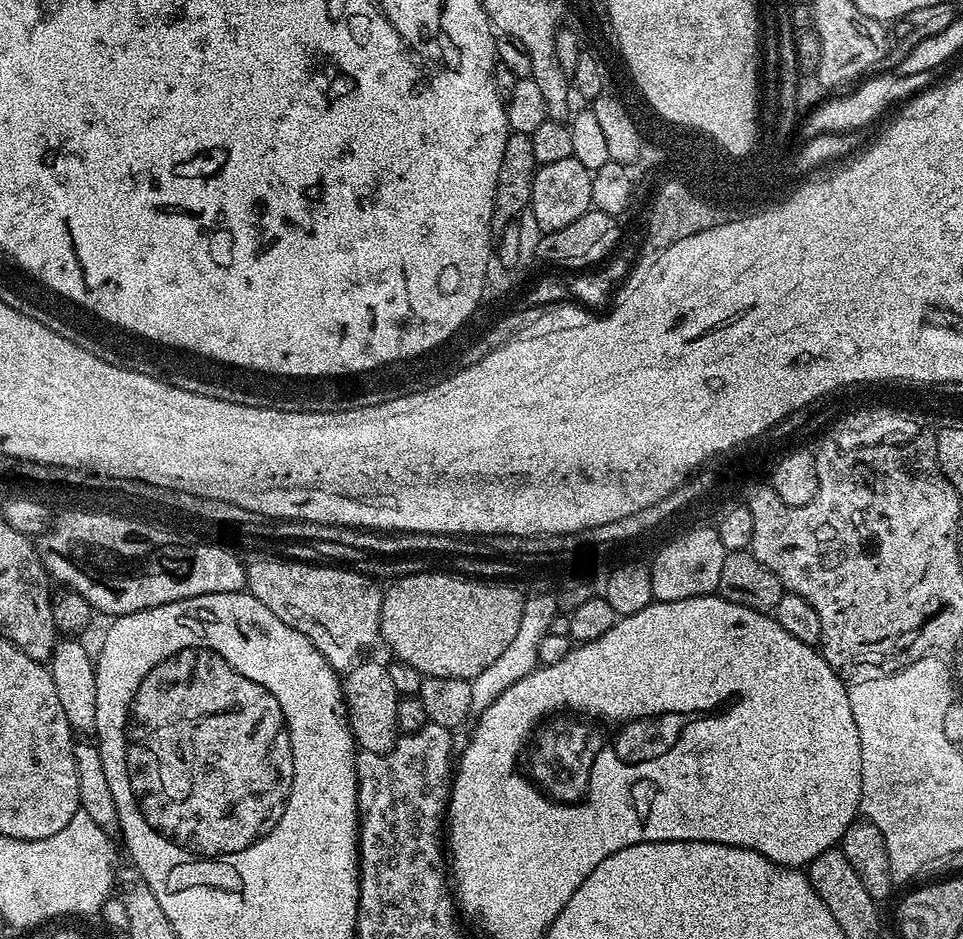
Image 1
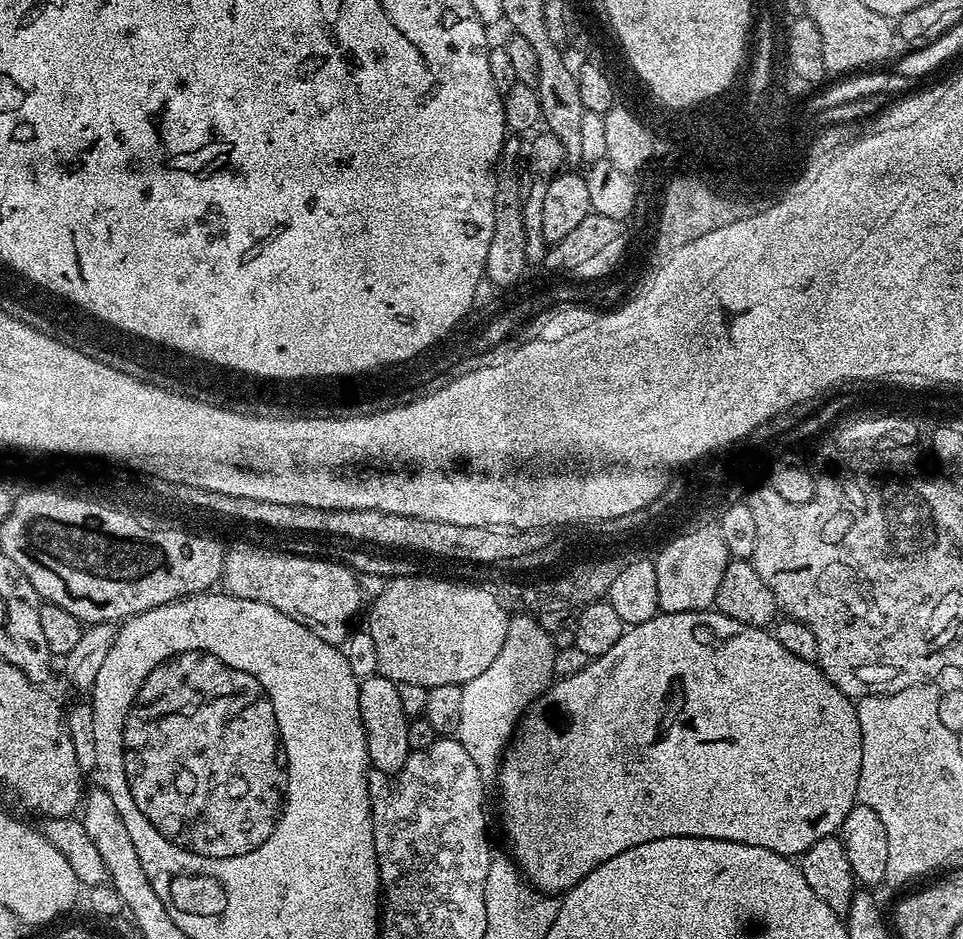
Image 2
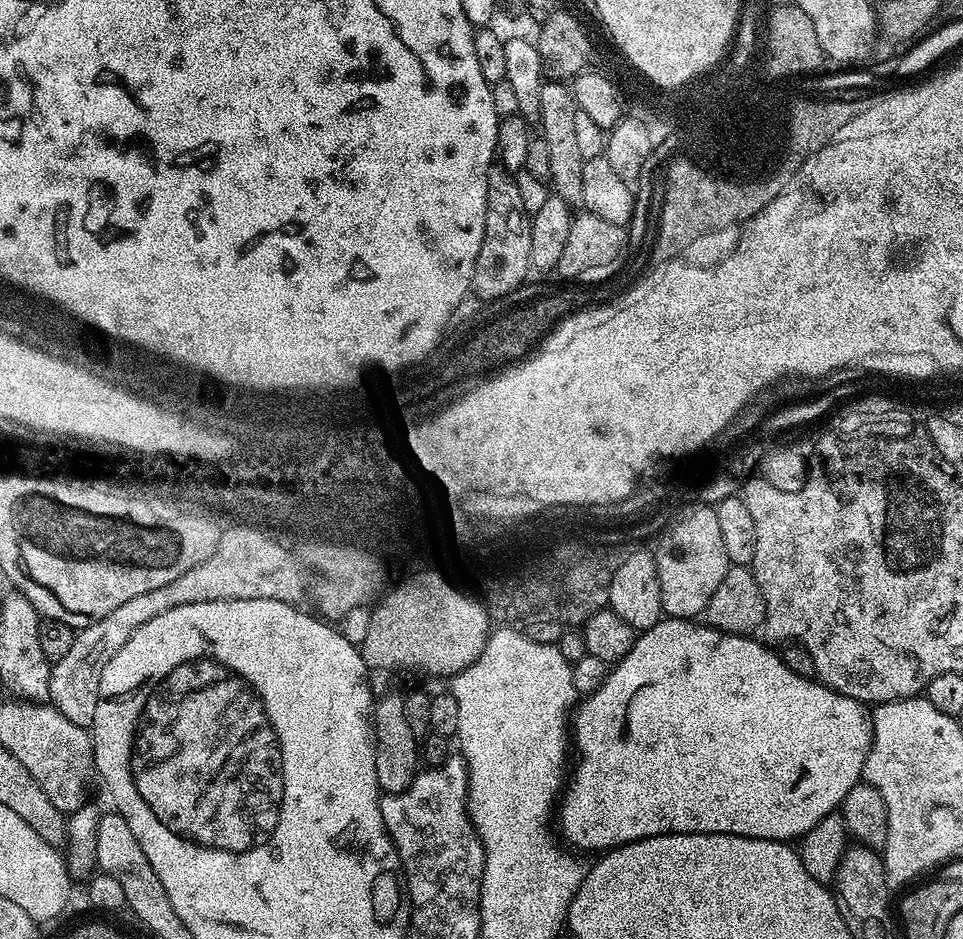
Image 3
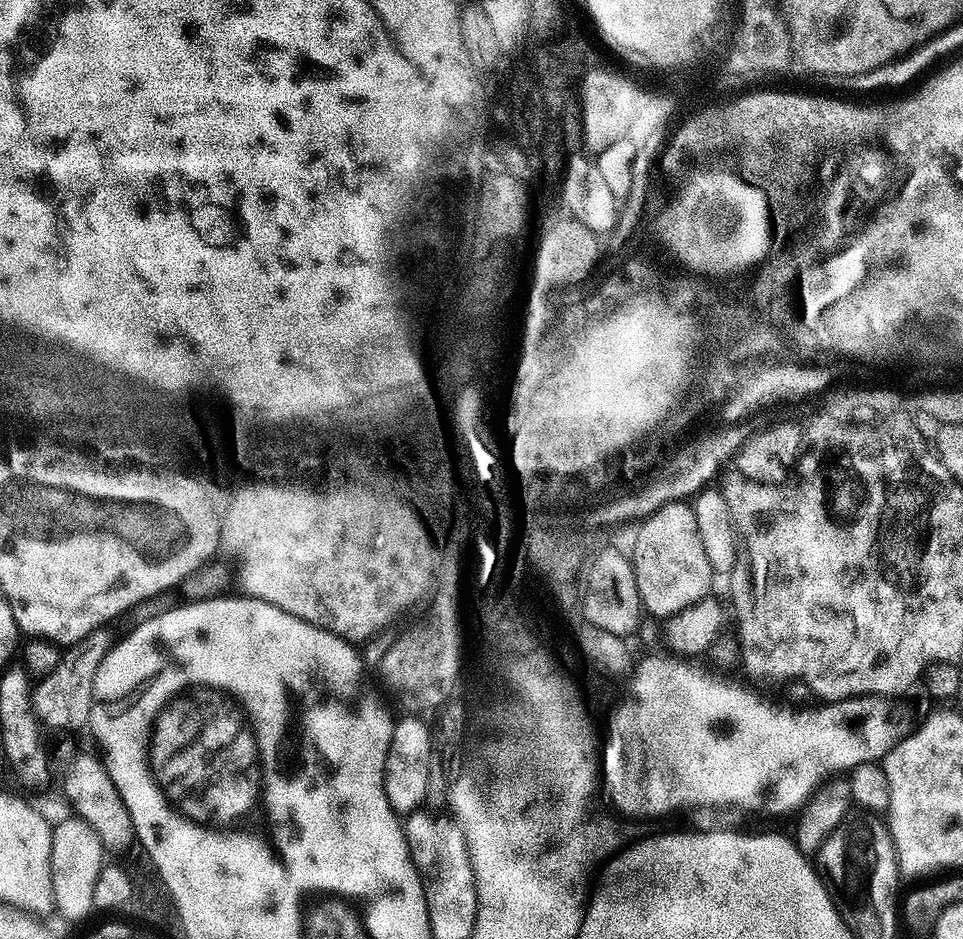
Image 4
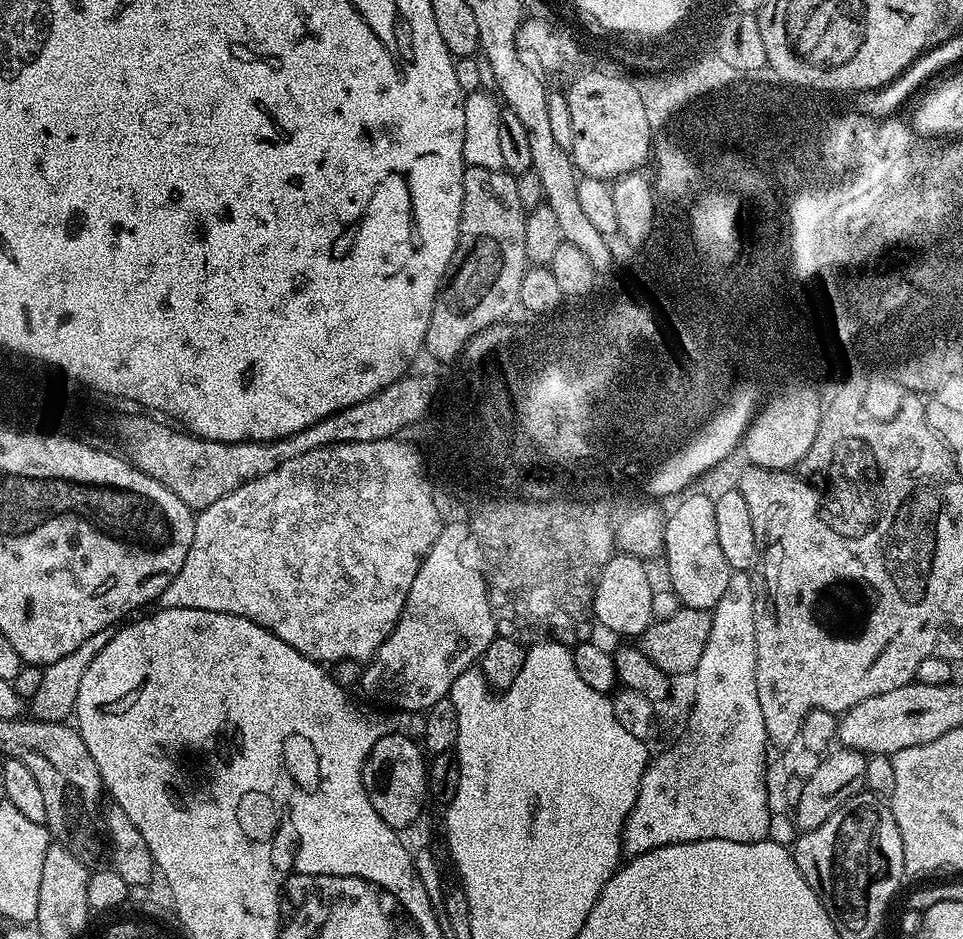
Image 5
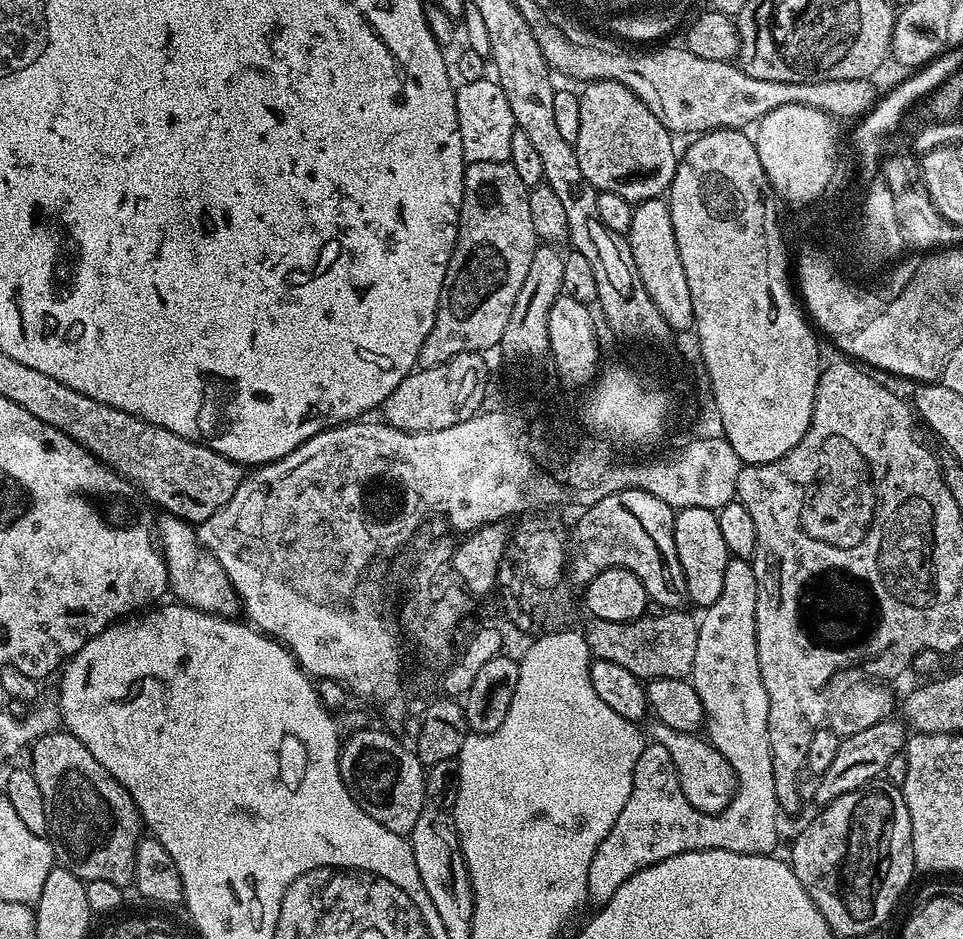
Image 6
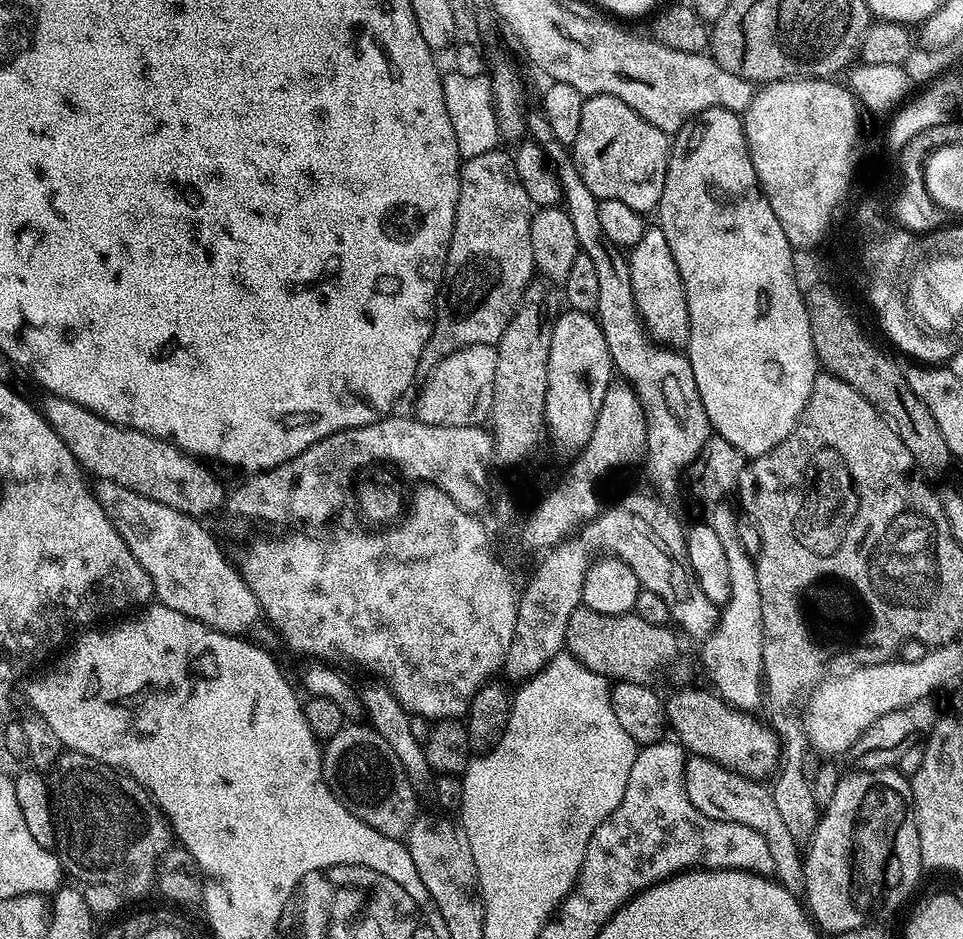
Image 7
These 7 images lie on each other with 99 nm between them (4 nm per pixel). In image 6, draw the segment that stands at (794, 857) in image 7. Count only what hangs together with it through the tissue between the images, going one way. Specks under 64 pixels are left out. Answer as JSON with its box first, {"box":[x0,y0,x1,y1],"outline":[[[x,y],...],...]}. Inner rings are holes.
{"box":[646,719,738,815],"outline":[[[651,719],[646,734],[651,743],[664,746],[671,755],[679,778],[682,794],[695,809],[716,815],[723,812],[738,786],[737,776],[729,760],[703,737],[695,733],[676,731],[657,719]]]}

